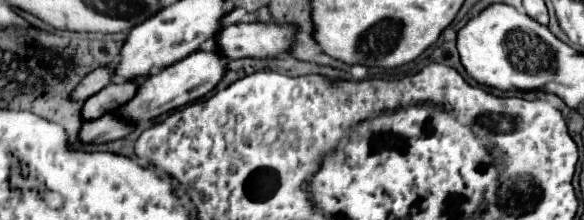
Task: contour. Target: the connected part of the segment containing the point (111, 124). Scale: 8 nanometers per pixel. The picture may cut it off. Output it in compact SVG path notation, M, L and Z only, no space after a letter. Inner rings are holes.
M106 114L94 122L84 122L78 132L78 138L82 144L106 144L110 140L124 138L132 130L134 124L126 124L114 114Z

